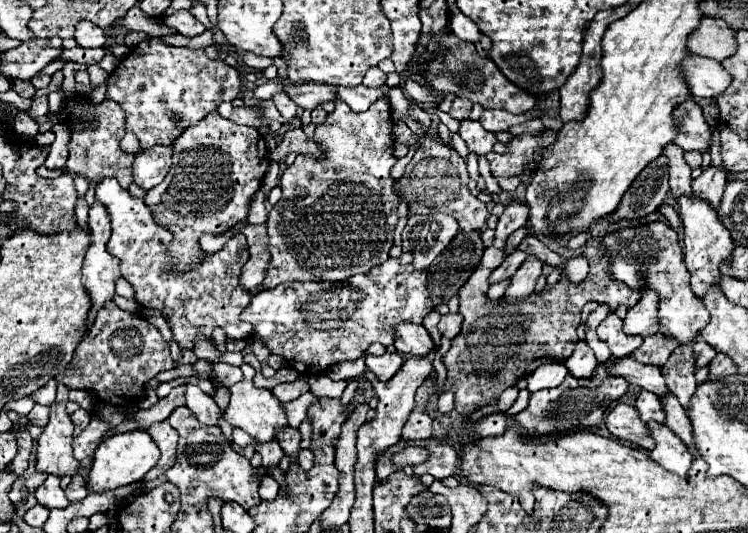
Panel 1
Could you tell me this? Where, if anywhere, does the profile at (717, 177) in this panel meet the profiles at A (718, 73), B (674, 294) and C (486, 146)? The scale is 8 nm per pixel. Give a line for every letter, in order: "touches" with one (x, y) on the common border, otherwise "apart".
A: apart
B: apart
C: apart

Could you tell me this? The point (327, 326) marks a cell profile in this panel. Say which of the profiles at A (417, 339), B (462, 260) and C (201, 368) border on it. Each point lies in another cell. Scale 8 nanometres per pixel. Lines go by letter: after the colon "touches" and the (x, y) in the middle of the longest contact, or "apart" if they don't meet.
A: touches (402, 322)
B: touches (428, 290)
C: apart

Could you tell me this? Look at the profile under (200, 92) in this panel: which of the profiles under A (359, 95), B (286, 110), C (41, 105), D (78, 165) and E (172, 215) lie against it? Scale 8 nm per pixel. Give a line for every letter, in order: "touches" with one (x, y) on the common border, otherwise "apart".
A: apart
B: apart
C: apart
D: touches (121, 108)
E: touches (194, 124)

